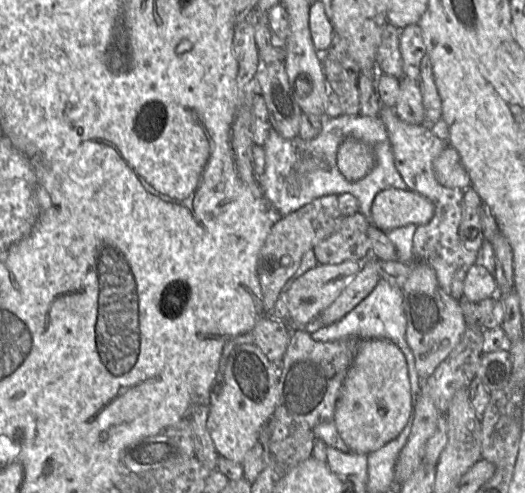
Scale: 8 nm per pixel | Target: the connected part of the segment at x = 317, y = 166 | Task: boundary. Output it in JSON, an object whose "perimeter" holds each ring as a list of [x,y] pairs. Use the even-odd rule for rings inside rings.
{"perimeter":[[[342,114],[336,118],[322,117],[320,134],[312,140],[299,137],[285,139],[270,125],[268,138],[263,145],[265,168],[257,181],[273,212],[278,217],[287,216],[325,195],[351,194],[359,202],[359,213],[372,223],[372,204],[378,193],[387,189],[409,190],[397,171],[386,127],[379,116],[349,116]],[[347,137],[354,137],[368,144],[374,151],[375,164],[362,179],[350,182],[341,174],[337,166],[337,152]]]}

